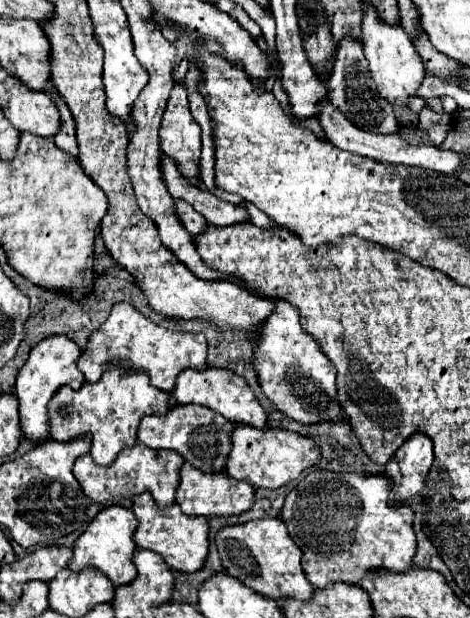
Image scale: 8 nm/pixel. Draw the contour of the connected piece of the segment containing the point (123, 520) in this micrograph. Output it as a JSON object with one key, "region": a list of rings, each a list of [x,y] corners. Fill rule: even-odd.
{"region":[[[106,507],[104,511],[98,513],[98,517],[88,525],[88,529],[80,535],[80,539],[74,545],[76,557],[70,561],[68,567],[76,567],[74,571],[92,567],[104,575],[110,577],[110,581],[120,587],[120,585],[128,585],[130,581],[134,581],[134,577],[138,575],[136,567],[134,567],[134,529],[138,527],[138,521],[134,517],[134,513],[126,507]]]}

